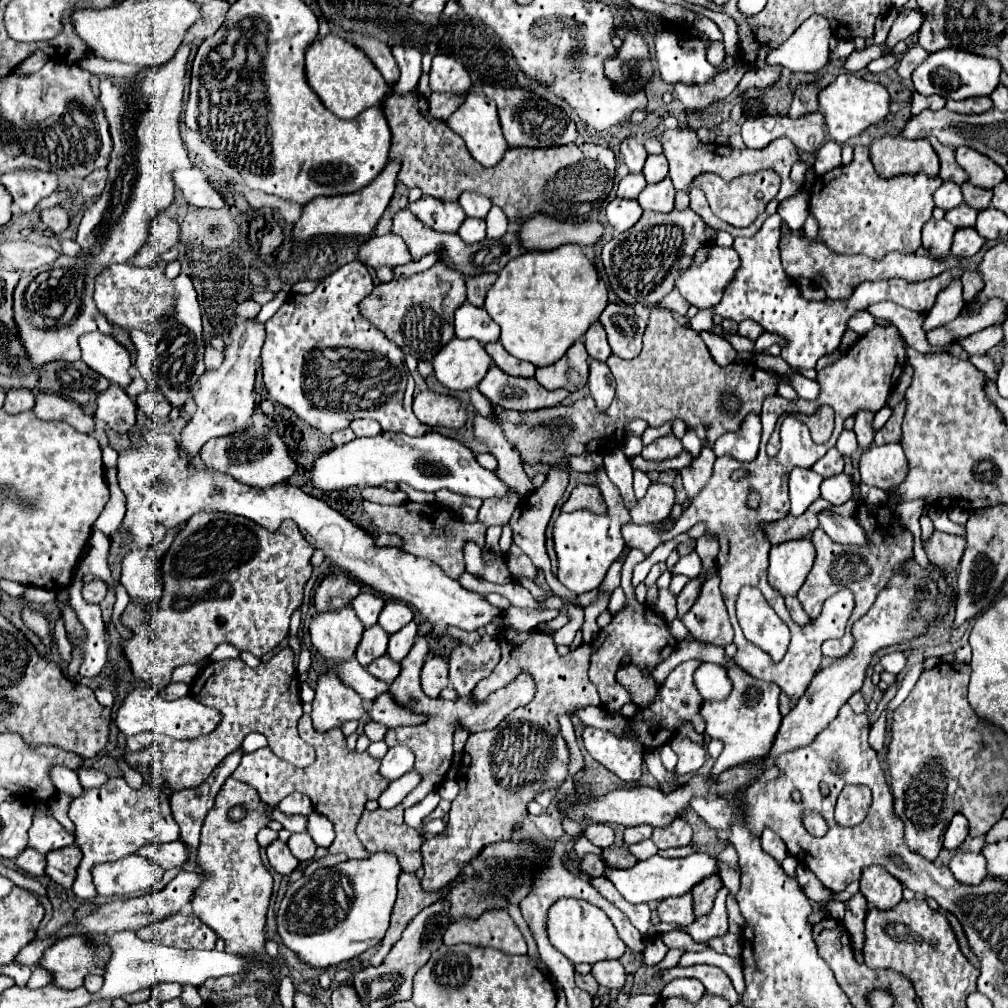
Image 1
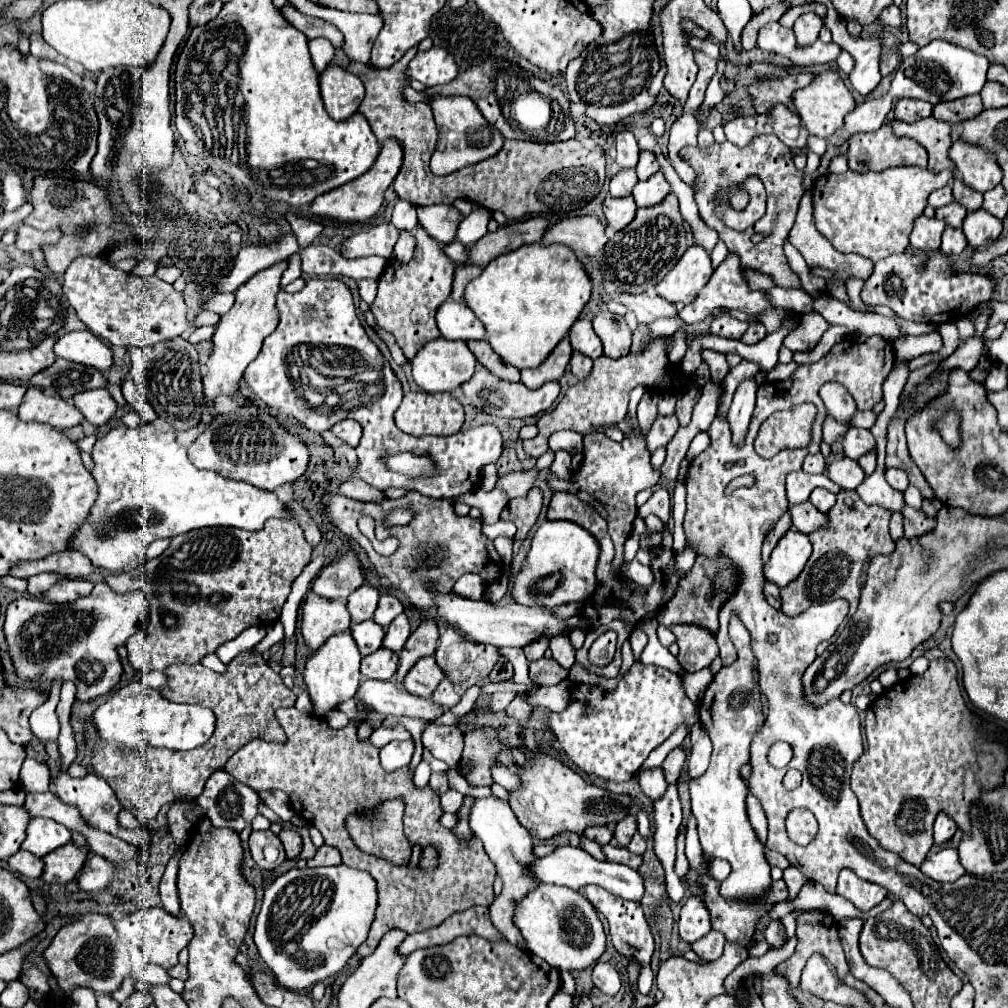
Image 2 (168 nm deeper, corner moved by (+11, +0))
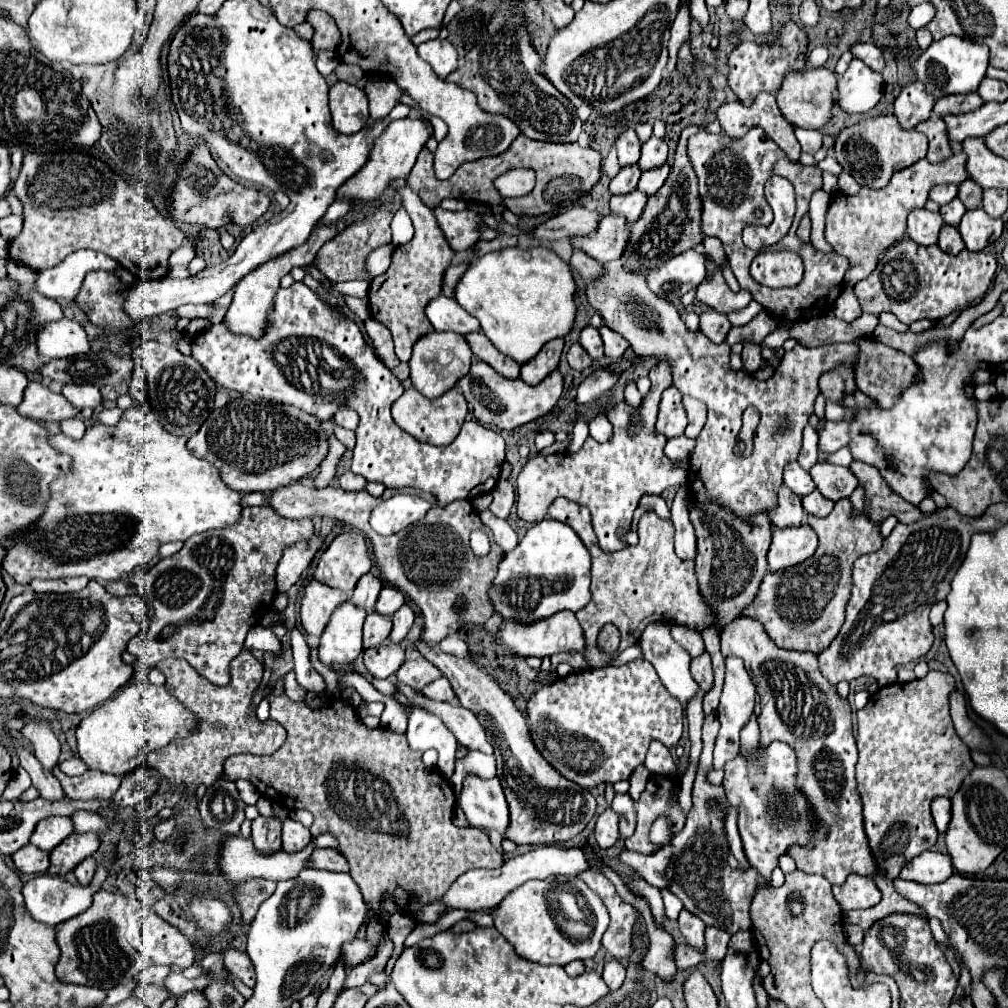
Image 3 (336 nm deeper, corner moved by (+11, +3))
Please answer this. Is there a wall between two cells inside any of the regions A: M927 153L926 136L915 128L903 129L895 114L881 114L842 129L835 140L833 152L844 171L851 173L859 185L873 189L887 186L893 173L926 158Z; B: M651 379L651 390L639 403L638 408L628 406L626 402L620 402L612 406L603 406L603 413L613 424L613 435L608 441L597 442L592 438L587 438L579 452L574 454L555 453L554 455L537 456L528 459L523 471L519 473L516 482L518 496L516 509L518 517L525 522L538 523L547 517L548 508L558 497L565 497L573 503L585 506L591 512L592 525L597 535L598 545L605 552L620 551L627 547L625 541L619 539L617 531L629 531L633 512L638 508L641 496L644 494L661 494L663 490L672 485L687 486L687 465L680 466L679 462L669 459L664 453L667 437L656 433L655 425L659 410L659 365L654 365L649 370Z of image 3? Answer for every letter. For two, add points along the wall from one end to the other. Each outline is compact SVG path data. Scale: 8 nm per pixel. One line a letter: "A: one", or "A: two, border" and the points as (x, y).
A: one
B: one

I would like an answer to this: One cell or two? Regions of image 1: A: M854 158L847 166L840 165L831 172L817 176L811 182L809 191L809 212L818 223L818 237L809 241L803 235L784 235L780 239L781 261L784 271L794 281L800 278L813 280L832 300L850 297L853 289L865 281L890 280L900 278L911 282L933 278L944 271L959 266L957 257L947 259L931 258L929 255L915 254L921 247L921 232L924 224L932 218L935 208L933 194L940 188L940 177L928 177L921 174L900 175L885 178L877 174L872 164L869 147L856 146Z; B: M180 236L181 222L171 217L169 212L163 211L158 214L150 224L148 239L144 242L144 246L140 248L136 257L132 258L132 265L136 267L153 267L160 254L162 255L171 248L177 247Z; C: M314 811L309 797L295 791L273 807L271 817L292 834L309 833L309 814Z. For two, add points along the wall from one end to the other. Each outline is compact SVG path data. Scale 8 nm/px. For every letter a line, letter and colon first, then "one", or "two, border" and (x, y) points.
A: two, border (817, 239), (835, 253), (862, 254), (875, 260), (893, 251), (914, 253)
B: one
C: two, border (276, 807), (285, 813), (303, 814), (308, 817)

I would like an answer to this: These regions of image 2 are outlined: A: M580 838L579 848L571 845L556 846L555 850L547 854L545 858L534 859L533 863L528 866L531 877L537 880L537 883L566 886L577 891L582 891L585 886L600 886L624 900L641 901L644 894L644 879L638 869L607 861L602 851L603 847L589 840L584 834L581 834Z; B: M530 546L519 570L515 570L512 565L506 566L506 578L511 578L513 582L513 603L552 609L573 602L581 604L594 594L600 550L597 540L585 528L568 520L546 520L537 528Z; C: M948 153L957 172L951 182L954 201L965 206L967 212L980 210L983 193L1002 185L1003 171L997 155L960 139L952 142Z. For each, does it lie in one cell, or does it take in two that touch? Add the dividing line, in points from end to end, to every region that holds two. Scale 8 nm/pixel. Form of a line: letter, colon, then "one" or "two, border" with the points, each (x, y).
A: two, border (579, 847), (582, 847), (596, 859), (606, 861)
B: one
C: two, border (957, 174), (961, 176), (962, 181), (967, 186), (982, 193)

